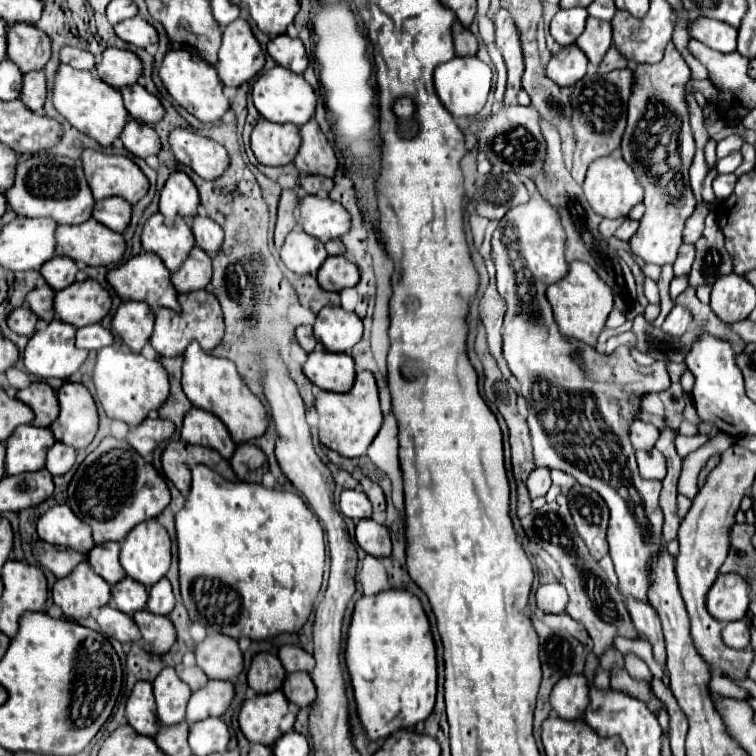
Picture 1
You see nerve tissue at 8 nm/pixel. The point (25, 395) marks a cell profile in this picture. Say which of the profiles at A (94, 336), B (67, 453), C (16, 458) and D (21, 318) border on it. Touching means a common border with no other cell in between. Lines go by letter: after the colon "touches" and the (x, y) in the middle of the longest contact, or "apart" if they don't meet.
A: apart
B: apart
C: touches (40, 426)
D: apart

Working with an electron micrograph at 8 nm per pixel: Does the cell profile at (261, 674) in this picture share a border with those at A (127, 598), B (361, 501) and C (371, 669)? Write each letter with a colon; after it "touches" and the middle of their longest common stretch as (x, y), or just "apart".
A: apart
B: apart
C: apart

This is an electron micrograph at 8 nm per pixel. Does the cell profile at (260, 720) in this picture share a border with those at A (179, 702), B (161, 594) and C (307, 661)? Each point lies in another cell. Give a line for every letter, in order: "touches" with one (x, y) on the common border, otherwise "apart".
A: apart
B: apart
C: apart

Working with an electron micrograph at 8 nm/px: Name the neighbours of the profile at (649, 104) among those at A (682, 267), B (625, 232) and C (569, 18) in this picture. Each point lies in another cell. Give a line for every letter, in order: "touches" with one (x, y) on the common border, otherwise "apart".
A: touches (677, 253)
B: touches (634, 232)
C: apart

